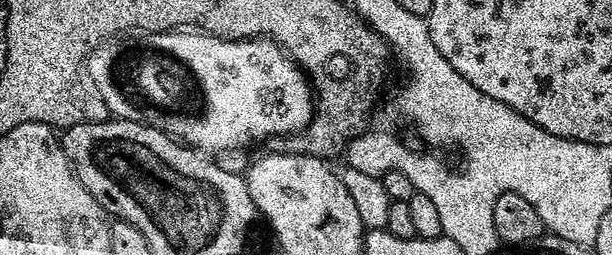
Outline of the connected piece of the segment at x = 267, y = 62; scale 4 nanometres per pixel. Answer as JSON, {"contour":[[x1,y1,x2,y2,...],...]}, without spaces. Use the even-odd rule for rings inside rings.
{"contour":[[171,29,169,31,144,31,144,43,146,43,146,47,148,47,148,53,150,53,152,57,154,57,154,61,162,61,162,64,164,64,167,68,173,65,173,78,175,75,175,77,178,78,178,81,182,86,194,87,197,85,197,83,202,86,202,111,190,111,187,113,187,115,185,115,185,113,182,111,174,111,171,113,171,115,170,113,160,113,160,131,166,132,167,135,181,141,183,144,185,144,185,146,193,147,195,149,201,149,203,152,206,153,214,153,210,151,230,151,233,149,233,147,246,147,249,145,249,143,256,142,257,139,270,139,273,137,273,135,290,135,293,133,293,131,298,131,298,133,305,132,306,128,310,126,310,120,314,118,314,112,316,110,316,95,315,92,312,90,312,84,306,72,303,71,302,68,299,67,298,64,295,63,294,60,286,54,286,50,282,48,279,43,274,42,274,40,269,37,255,37,253,39,222,39,219,35,209,35,209,33,201,29]]}

